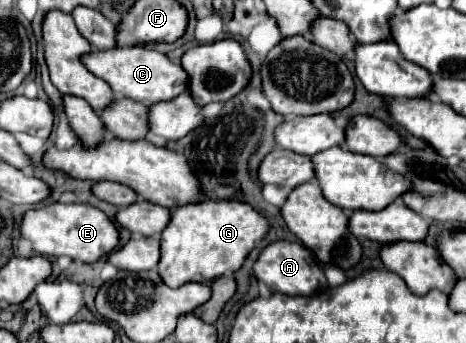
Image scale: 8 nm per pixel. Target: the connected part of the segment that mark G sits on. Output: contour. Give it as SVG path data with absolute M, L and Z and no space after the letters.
M199 200L171 210L169 224L159 236L161 260L157 272L167 286L179 288L185 282L211 282L217 276L233 274L247 254L265 236L269 222L249 204L237 200Z

